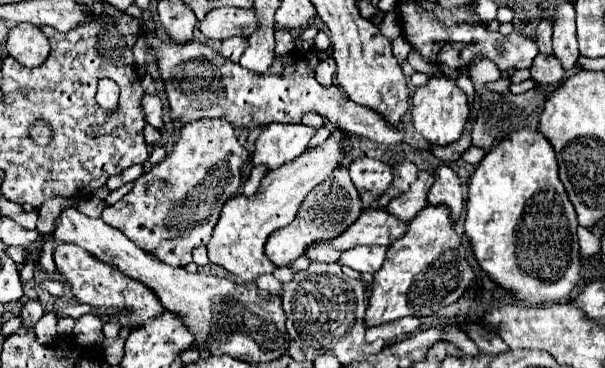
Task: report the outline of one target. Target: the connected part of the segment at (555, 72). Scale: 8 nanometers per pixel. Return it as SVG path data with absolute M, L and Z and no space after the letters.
M539 53L531 67L531 79L537 85L553 85L561 83L565 79L565 69L561 67L559 59L555 55L543 55Z

